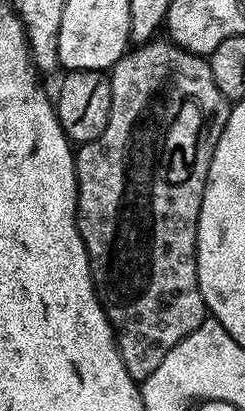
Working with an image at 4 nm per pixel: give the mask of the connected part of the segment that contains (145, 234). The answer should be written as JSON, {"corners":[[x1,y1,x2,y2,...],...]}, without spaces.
{"corners":[[166,39,158,40,132,47,117,61,114,68,110,69,111,113,109,122,96,140,90,140,88,144,82,145,73,156,75,173,79,179,79,214,77,217,79,238,87,248,89,272,95,278,98,295,103,301,104,313,113,329,113,339,119,343,119,356,125,362,128,377,136,382,149,378,149,374,153,374,153,370,161,366,165,354,169,354,169,350,173,350,177,342,193,334,193,330,197,330,197,326,201,326,201,322,208,319,207,304,203,301,197,278,195,243,199,229,199,211,203,201,203,191,207,185,213,150,225,130,229,111,229,100,218,89,208,61,198,56,196,52,187,52]]}

